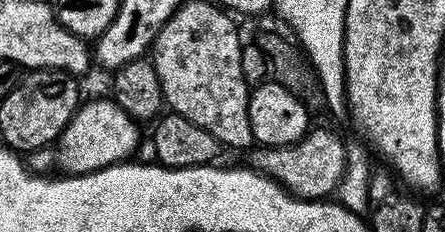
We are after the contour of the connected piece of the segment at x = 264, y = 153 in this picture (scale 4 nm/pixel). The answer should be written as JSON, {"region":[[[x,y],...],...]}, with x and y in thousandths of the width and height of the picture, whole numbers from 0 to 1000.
{"region":[[[721,547],[697,560],[688,595],[670,616],[634,634],[580,629],[566,655],[566,733],[613,772],[665,858],[728,862],[744,828],[755,828],[775,754],[778,603],[766,603],[748,565]]]}

